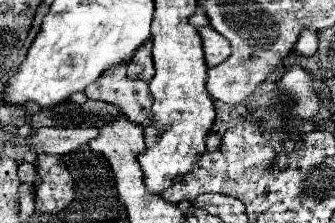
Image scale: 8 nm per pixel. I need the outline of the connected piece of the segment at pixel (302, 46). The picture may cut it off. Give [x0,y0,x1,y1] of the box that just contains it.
[296,28,318,54]

